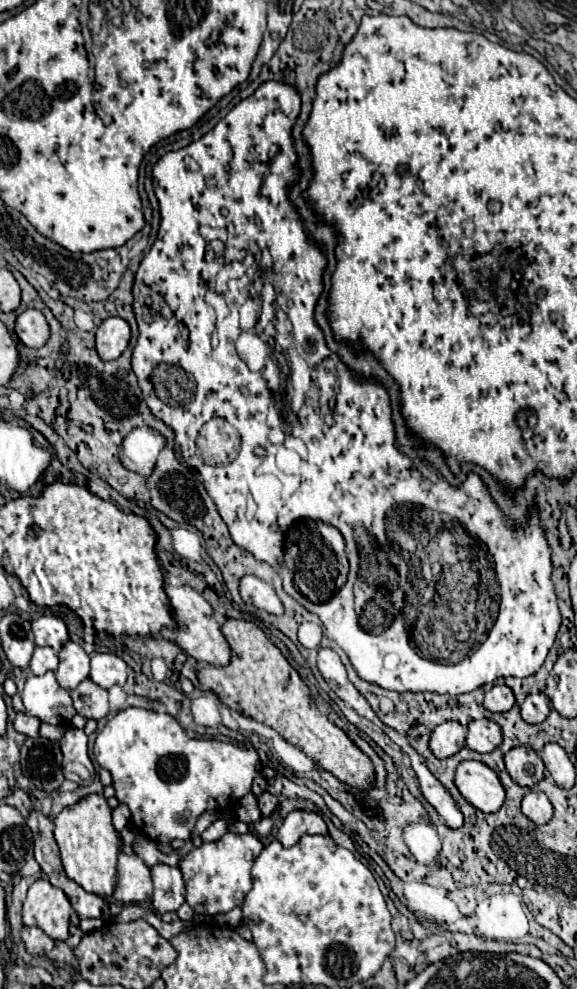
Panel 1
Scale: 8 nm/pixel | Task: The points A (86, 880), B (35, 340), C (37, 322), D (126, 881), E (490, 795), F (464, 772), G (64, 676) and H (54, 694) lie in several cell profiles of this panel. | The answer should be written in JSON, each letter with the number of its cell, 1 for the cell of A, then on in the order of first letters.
{"A":1,"B":2,"C":2,"D":3,"E":4,"F":4,"G":5,"H":6}

